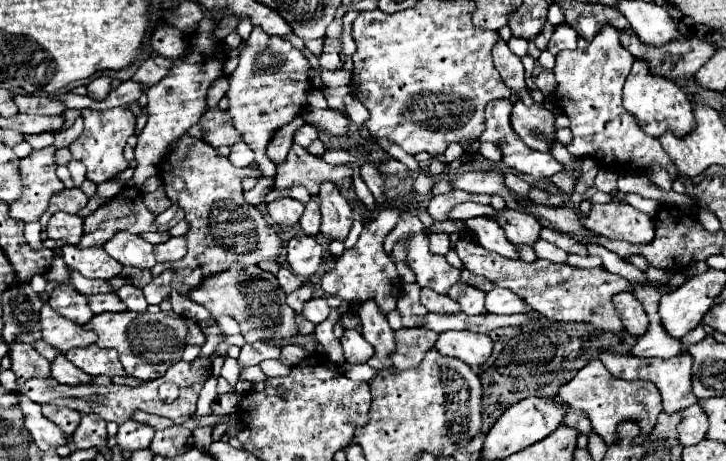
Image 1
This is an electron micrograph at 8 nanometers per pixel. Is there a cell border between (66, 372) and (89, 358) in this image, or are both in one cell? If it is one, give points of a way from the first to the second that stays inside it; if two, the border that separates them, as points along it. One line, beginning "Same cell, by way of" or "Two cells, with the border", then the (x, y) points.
Two cells, with the border (65, 354), (65, 357), (75, 367), (78, 367), (81, 371), (92, 377)

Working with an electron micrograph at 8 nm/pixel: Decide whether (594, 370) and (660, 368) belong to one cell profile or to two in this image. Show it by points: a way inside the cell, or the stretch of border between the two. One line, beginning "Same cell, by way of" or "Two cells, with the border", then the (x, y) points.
Two cells, with the border (599, 358), (613, 377), (625, 381), (650, 381), (650, 384), (655, 384), (661, 396)

